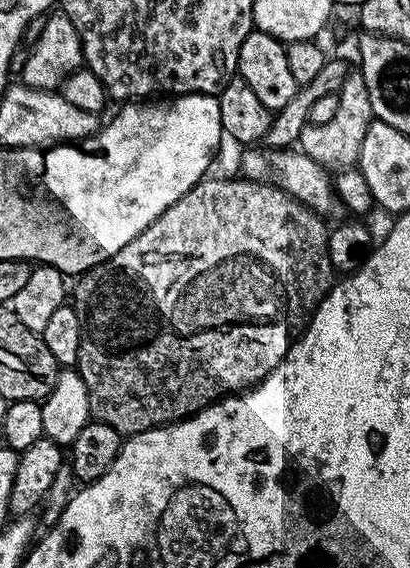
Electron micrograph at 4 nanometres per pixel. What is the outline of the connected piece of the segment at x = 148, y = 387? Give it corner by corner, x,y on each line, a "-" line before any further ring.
240,175
202,179
193,185
183,199
179,199
159,219
155,219
127,247
115,251
111,259
80,274
77,290
72,290
71,304
77,310
81,324
81,342
76,370
81,374
89,396
89,412
92,420
107,423
126,438
134,437
160,425
171,425
198,413
200,409
221,400
222,397
248,391
263,380
287,355
294,341
305,331
319,303
335,284
335,270
327,247
330,226
318,213
312,213
303,203
287,195
269,181
246,181

